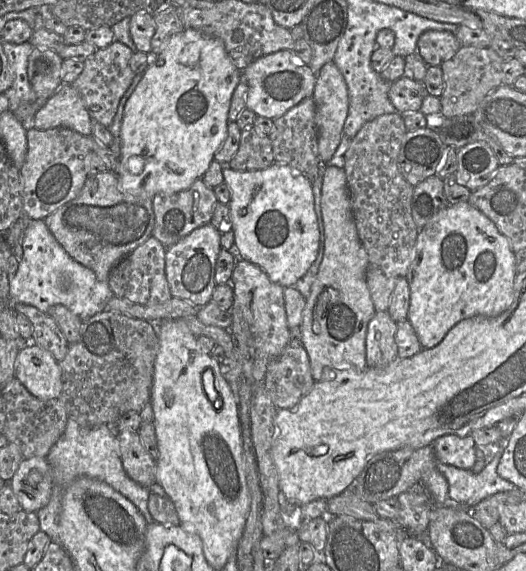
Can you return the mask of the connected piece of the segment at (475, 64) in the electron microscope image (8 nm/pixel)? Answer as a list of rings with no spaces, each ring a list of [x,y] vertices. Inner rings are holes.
[[[461,46],[452,58],[440,66],[444,81],[444,91],[439,98],[441,114],[446,118],[472,115],[484,97],[502,85],[503,63],[490,47]]]

